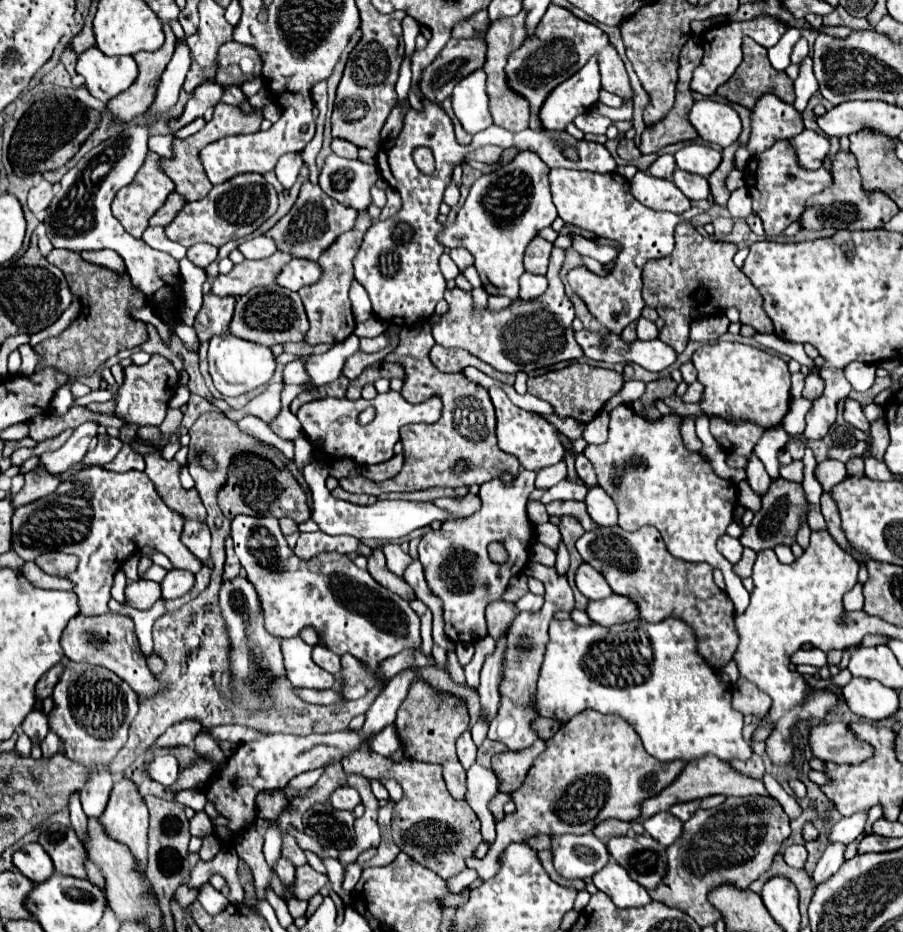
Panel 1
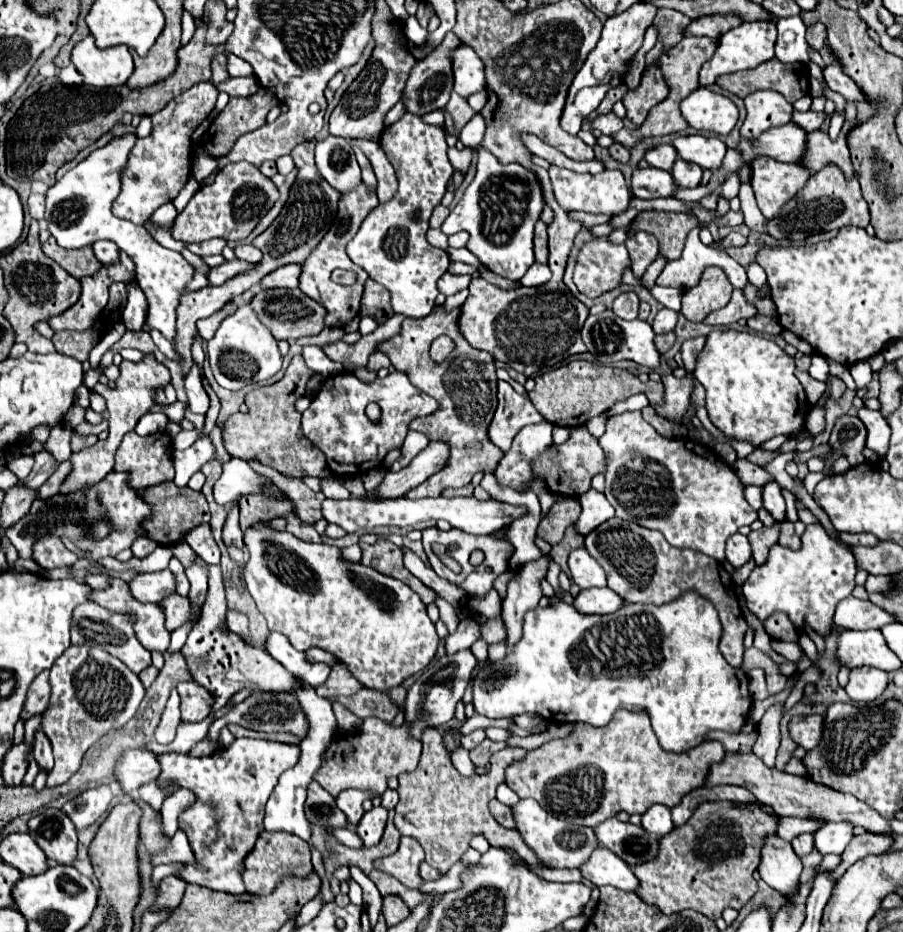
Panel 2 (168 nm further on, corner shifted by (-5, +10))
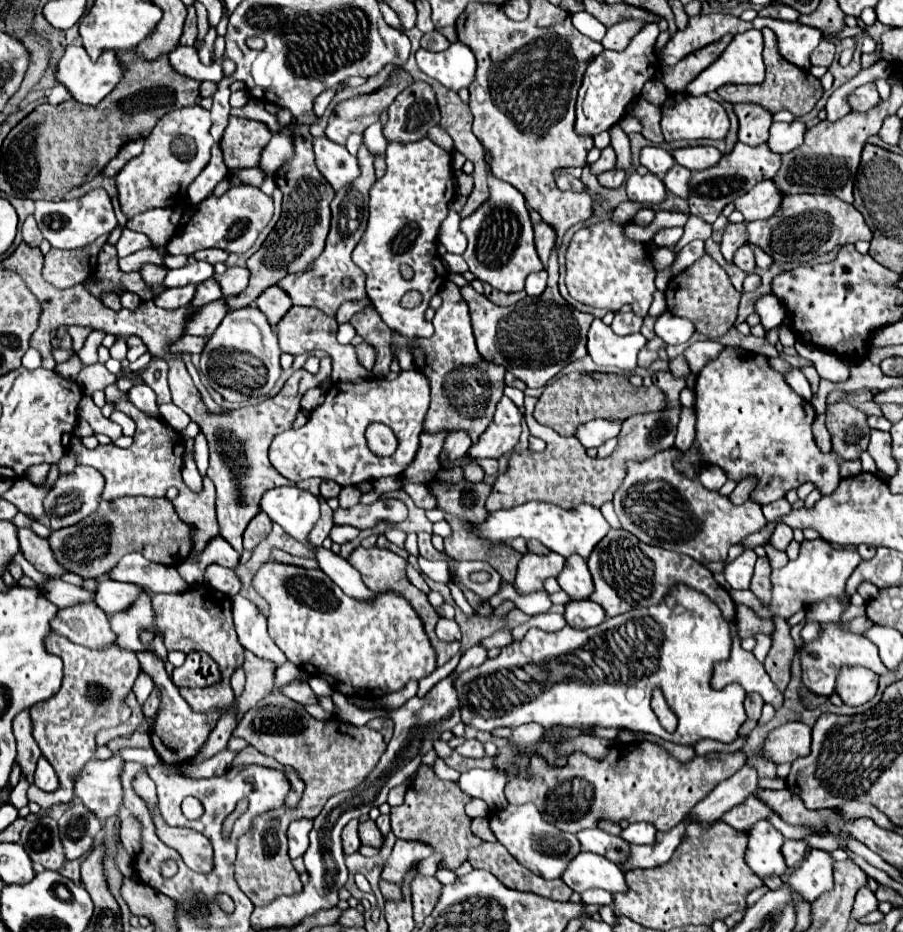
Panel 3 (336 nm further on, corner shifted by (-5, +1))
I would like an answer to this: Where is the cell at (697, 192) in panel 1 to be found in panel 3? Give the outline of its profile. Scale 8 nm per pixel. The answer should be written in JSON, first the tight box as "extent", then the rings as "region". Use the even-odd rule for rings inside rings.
{"extent":[663,165,691,199],"region":[[[675,165],[671,171],[667,171],[663,183],[673,195],[687,199],[689,197],[689,179],[691,179],[691,171],[681,165]]]}

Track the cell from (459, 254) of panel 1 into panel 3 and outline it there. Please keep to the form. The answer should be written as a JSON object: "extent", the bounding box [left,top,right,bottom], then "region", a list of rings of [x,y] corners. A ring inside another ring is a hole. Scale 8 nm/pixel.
{"extent":[439,211,467,255],"region":[[[449,211],[447,219],[441,223],[441,233],[439,233],[439,241],[445,245],[445,249],[449,253],[457,253],[461,255],[467,247],[467,239],[465,235],[459,231],[459,213]]]}

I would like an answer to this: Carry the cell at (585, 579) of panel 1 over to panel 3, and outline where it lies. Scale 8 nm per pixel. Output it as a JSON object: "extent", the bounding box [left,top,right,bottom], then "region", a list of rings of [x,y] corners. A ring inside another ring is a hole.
{"extent":[557,555,593,599],"region":[[[571,555],[565,561],[557,581],[571,599],[587,599],[593,593],[593,579],[587,569],[587,561],[579,555]]]}

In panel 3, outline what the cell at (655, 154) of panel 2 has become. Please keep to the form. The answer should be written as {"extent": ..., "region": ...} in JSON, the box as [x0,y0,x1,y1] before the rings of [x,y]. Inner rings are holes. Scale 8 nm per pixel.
{"extent":[639,145,675,177],"region":[[[653,145],[641,149],[639,161],[641,161],[641,165],[645,165],[651,173],[655,173],[657,177],[663,177],[663,175],[675,165],[675,159],[671,157],[669,151],[665,151],[665,149],[661,149],[661,147],[653,147]]]}

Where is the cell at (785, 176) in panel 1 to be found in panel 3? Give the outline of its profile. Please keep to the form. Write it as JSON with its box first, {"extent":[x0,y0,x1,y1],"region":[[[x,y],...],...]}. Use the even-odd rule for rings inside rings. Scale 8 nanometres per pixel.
{"extent":[735,179,783,221],"region":[[[763,179],[749,193],[735,199],[735,207],[745,215],[747,221],[757,221],[775,215],[781,201],[783,201],[783,193],[775,185],[775,181]]]}

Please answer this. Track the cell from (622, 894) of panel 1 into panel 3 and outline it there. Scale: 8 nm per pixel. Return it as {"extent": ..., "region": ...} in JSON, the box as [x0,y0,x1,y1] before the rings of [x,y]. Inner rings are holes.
{"extent":[561,853,627,893],"region":[[[579,853],[561,875],[561,879],[577,893],[587,889],[605,889],[609,893],[627,893],[623,871],[609,859],[595,853]]]}

